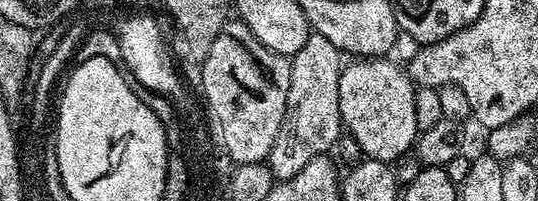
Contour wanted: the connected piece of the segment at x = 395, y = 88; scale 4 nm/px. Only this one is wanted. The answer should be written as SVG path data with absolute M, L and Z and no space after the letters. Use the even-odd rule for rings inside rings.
M379 56L369 60L354 60L343 69L340 76L340 116L345 133L354 138L361 153L366 158L375 158L378 162L397 163L397 158L406 149L415 145L420 133L416 124L416 104L414 103L415 83L411 82L410 75L402 70L391 59Z

